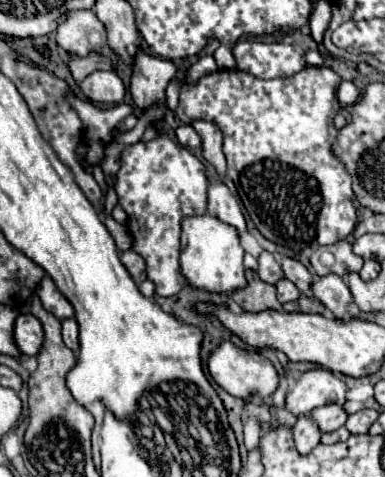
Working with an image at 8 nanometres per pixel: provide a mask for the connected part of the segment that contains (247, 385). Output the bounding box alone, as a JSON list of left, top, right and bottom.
[208,341,280,399]

